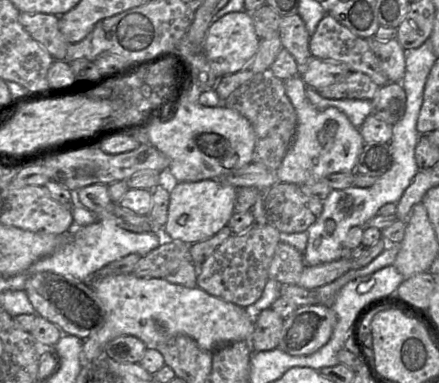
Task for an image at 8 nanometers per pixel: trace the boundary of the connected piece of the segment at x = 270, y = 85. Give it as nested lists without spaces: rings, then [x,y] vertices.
[[[270,69],[264,70],[234,90],[223,104],[238,111],[252,125],[255,132],[252,162],[277,170],[293,142],[297,127],[296,111],[286,95],[284,81],[274,76]]]

